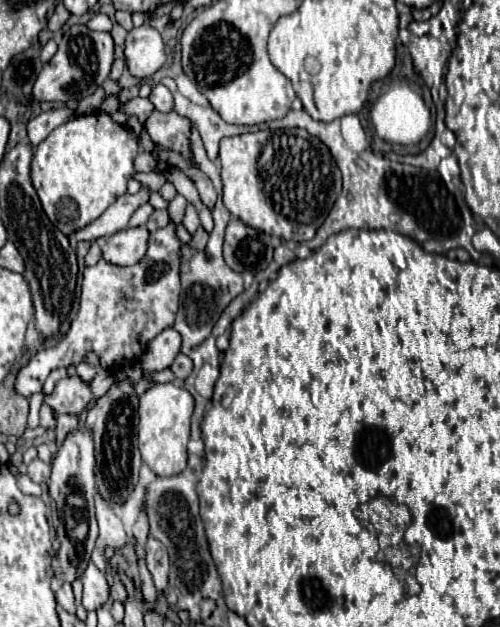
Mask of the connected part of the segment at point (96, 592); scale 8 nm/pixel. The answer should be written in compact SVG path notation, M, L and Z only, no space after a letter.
M89 563L89 567L81 575L81 581L83 581L83 601L81 601L83 607L87 611L97 611L109 597L105 573L99 571L93 563Z

